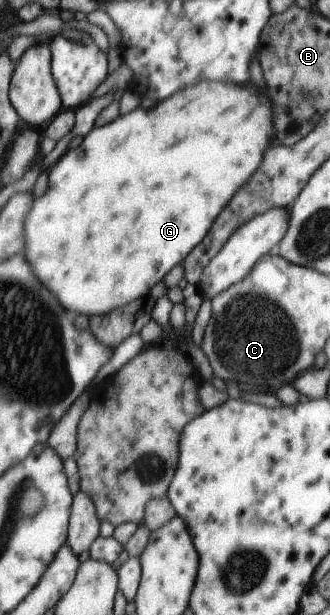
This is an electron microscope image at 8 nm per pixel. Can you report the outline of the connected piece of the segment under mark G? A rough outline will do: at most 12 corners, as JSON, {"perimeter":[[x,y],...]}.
{"perimeter":[[201,81],[48,170],[27,260],[63,308],[137,300],[276,136]]}

